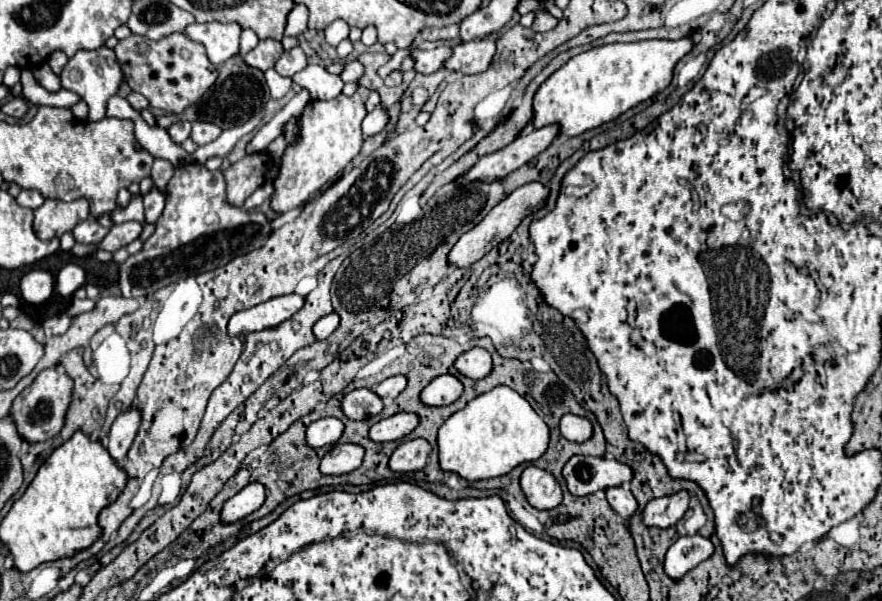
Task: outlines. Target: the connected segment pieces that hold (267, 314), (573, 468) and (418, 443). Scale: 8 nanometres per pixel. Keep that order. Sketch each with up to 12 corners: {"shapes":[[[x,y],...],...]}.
{"shapes":[[[285,294],[235,312],[227,332],[275,328],[297,314],[305,296]],[[573,456],[563,478],[573,496],[623,486],[633,470],[615,458]],[[407,440],[391,454],[389,468],[417,472],[425,468],[431,444]]]}

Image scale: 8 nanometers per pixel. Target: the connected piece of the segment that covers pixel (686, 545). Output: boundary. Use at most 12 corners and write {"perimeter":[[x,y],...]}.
{"perimeter":[[683,536],[665,556],[665,572],[681,578],[711,558],[709,538]]}

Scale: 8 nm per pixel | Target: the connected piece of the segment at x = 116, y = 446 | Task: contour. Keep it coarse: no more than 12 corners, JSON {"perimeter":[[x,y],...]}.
{"perimeter":[[127,410],[113,422],[107,450],[121,462],[133,444],[141,416]]}

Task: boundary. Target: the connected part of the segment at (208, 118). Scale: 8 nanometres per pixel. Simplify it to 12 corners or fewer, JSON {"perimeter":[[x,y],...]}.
{"perimeter":[[243,58],[219,66],[217,82],[179,116],[221,130],[245,124],[269,100],[263,72]]}

